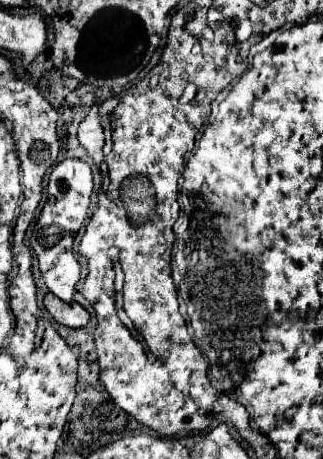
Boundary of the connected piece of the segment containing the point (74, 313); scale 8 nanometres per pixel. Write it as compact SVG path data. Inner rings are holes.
M48 293L48 295L44 297L44 307L48 309L48 313L50 313L58 323L62 323L62 325L66 325L66 327L78 329L78 327L84 327L84 325L88 323L88 319L90 319L88 311L86 311L80 303L76 303L76 301L64 303L64 301L58 299L54 293Z

